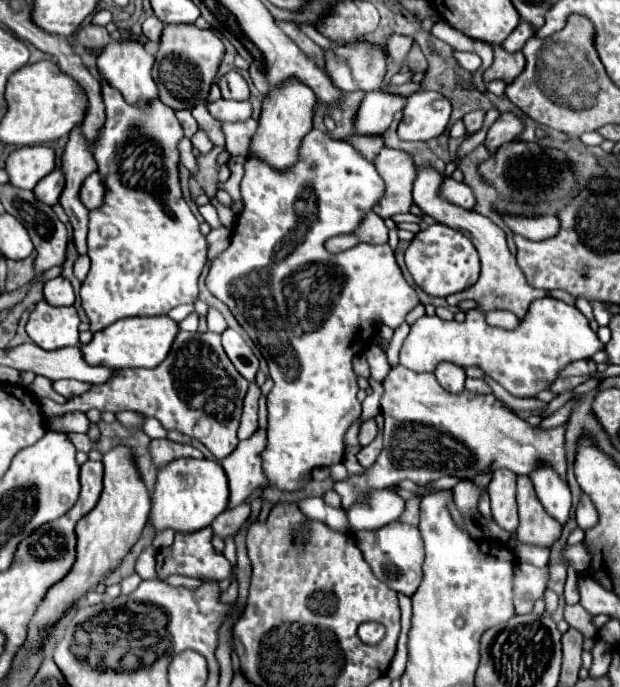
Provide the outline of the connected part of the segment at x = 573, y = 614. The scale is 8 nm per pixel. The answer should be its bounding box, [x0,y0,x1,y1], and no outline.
[565,605,597,637]

